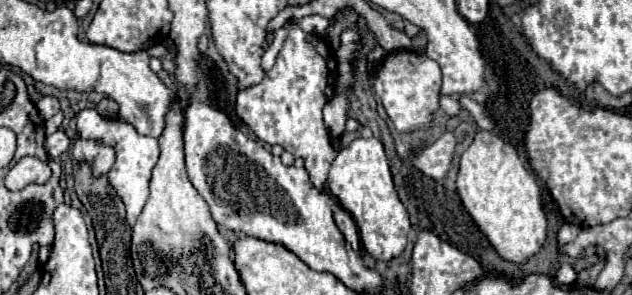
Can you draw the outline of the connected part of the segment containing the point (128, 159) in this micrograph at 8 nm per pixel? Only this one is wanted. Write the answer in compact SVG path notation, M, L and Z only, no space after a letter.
M82 109L80 113L76 113L76 131L84 139L96 139L96 141L112 145L116 149L116 163L108 173L108 181L126 205L126 221L130 225L134 225L138 215L142 213L142 209L146 205L148 183L150 183L150 177L152 177L152 169L160 159L158 141L154 137L138 135L136 129L132 129L132 125L122 123L120 119L112 119L112 121L104 119L102 115L98 115L96 109Z

